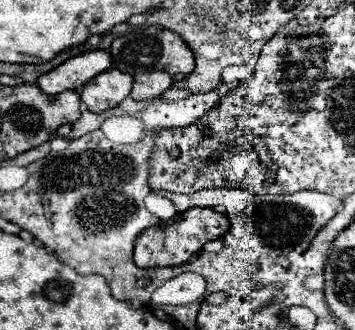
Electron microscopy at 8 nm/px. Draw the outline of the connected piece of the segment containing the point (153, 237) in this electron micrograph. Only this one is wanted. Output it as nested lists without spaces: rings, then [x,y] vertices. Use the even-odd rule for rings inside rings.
[[[192,207],[184,212],[184,221],[178,223],[160,223],[156,227],[146,229],[138,239],[134,247],[134,263],[138,267],[150,269],[150,267],[172,267],[172,265],[182,265],[190,261],[192,255],[202,251],[202,245],[214,239],[220,239],[228,233],[230,223],[228,217],[222,213],[216,213],[214,209],[204,207]]]

